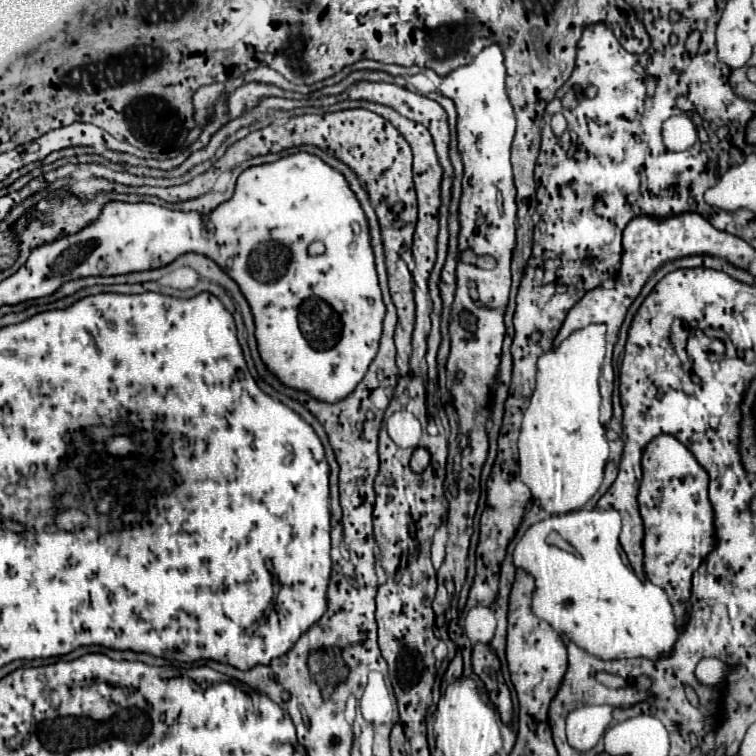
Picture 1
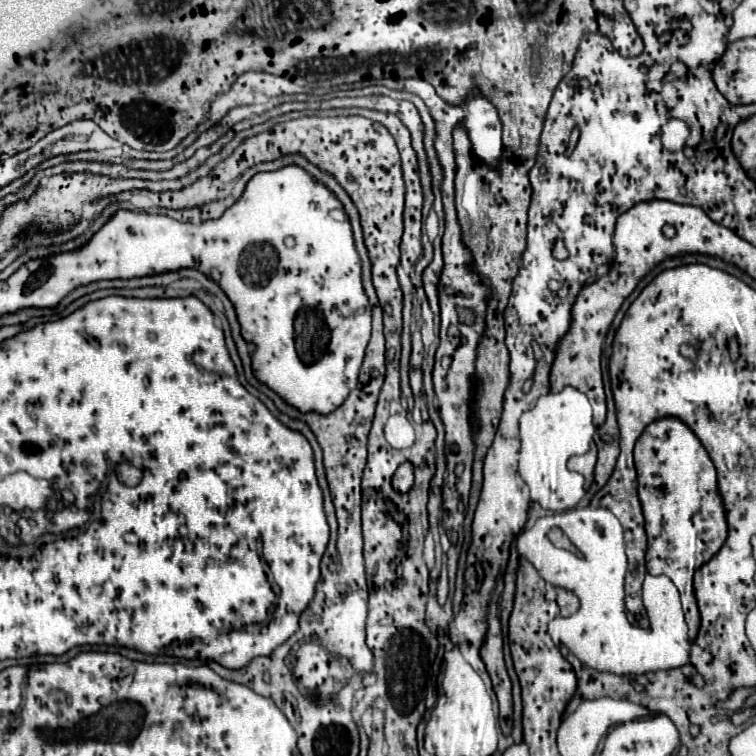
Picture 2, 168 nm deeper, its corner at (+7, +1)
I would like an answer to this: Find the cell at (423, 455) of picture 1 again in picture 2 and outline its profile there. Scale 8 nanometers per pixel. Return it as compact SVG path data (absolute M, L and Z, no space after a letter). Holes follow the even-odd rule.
M402 463L394 477L392 477L392 487L398 491L398 493L406 493L414 483L414 467L412 463Z

